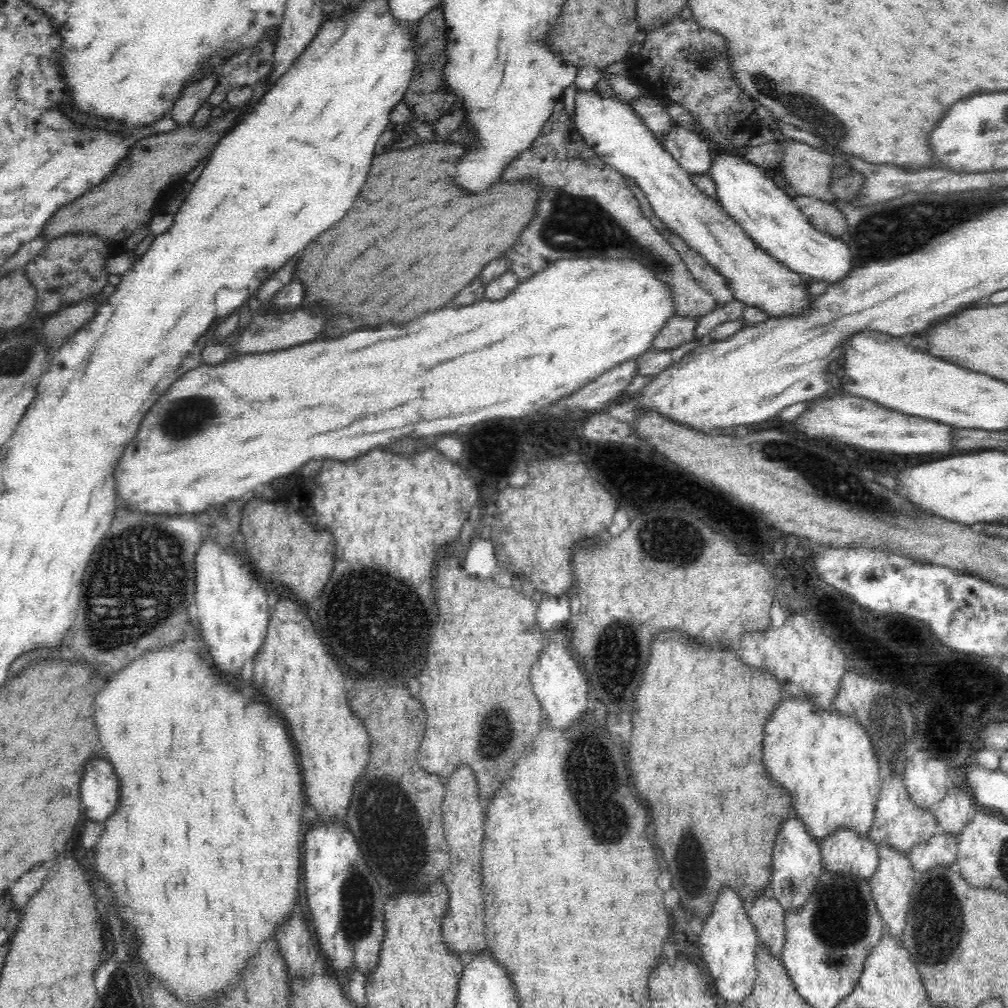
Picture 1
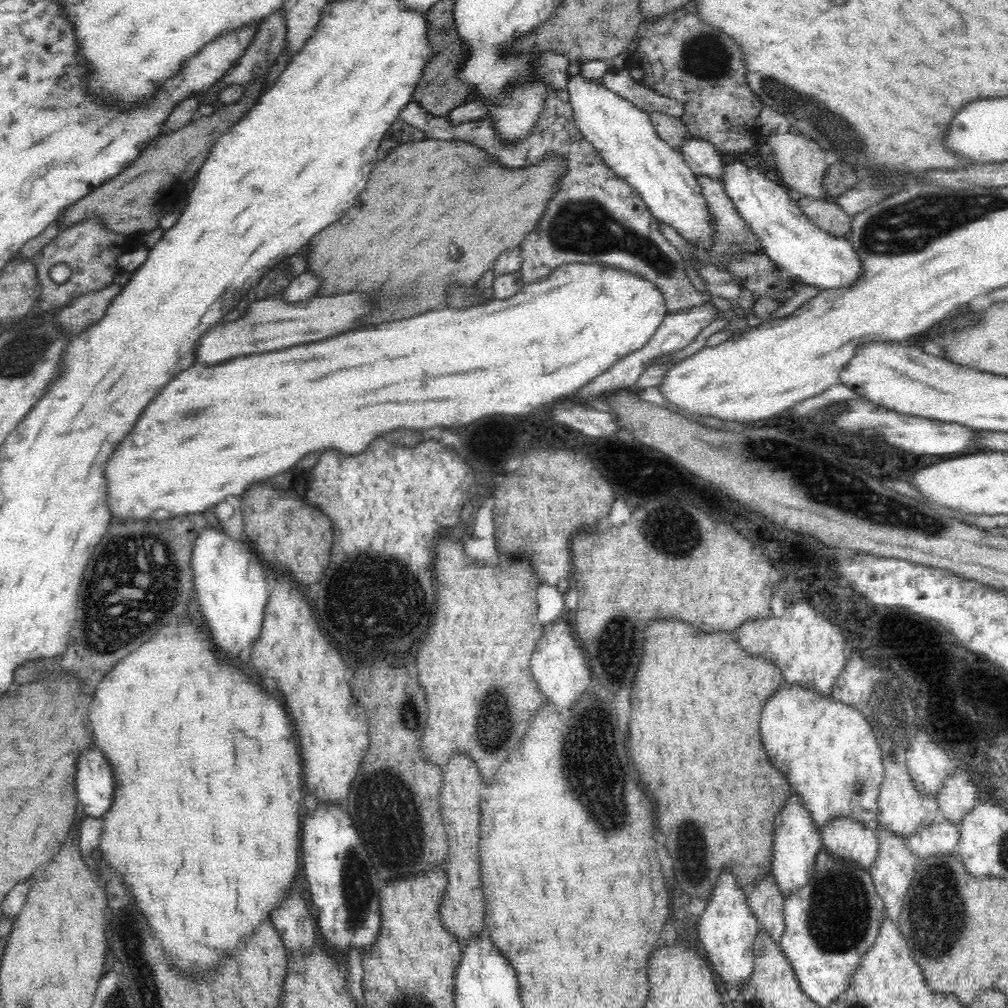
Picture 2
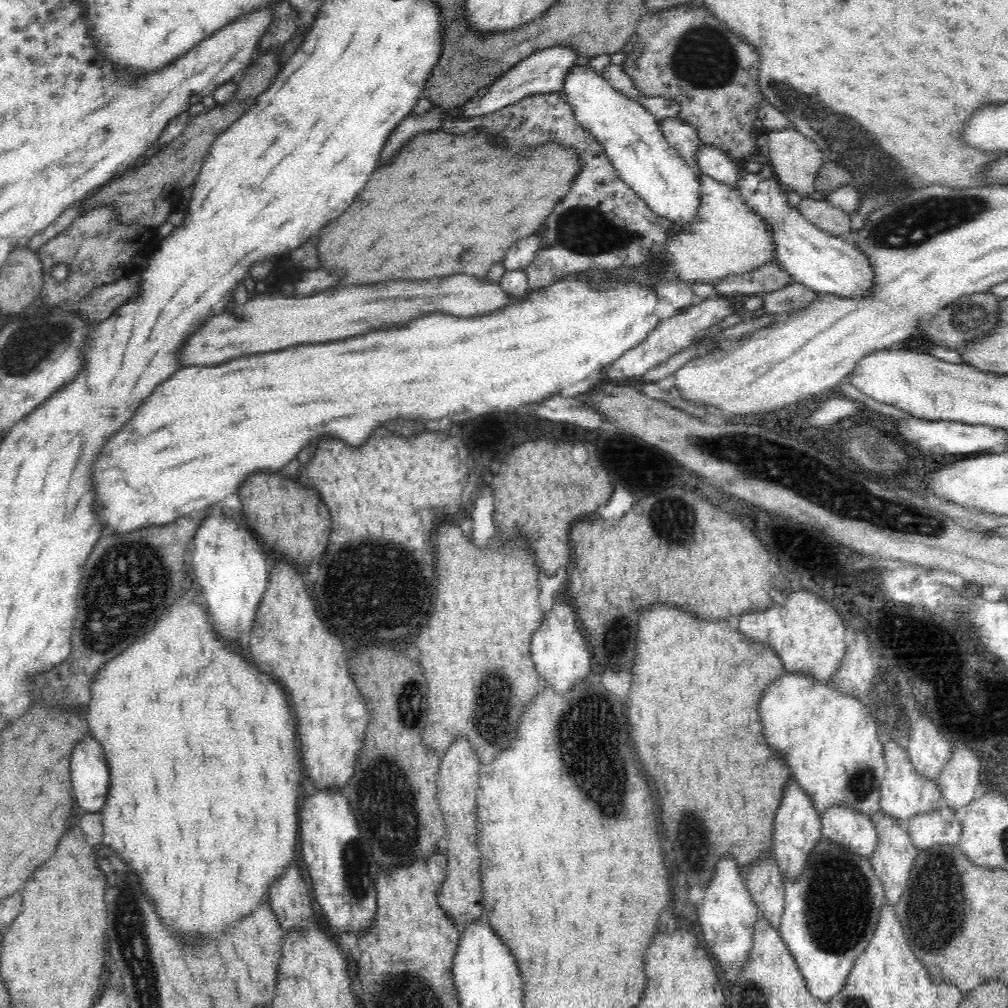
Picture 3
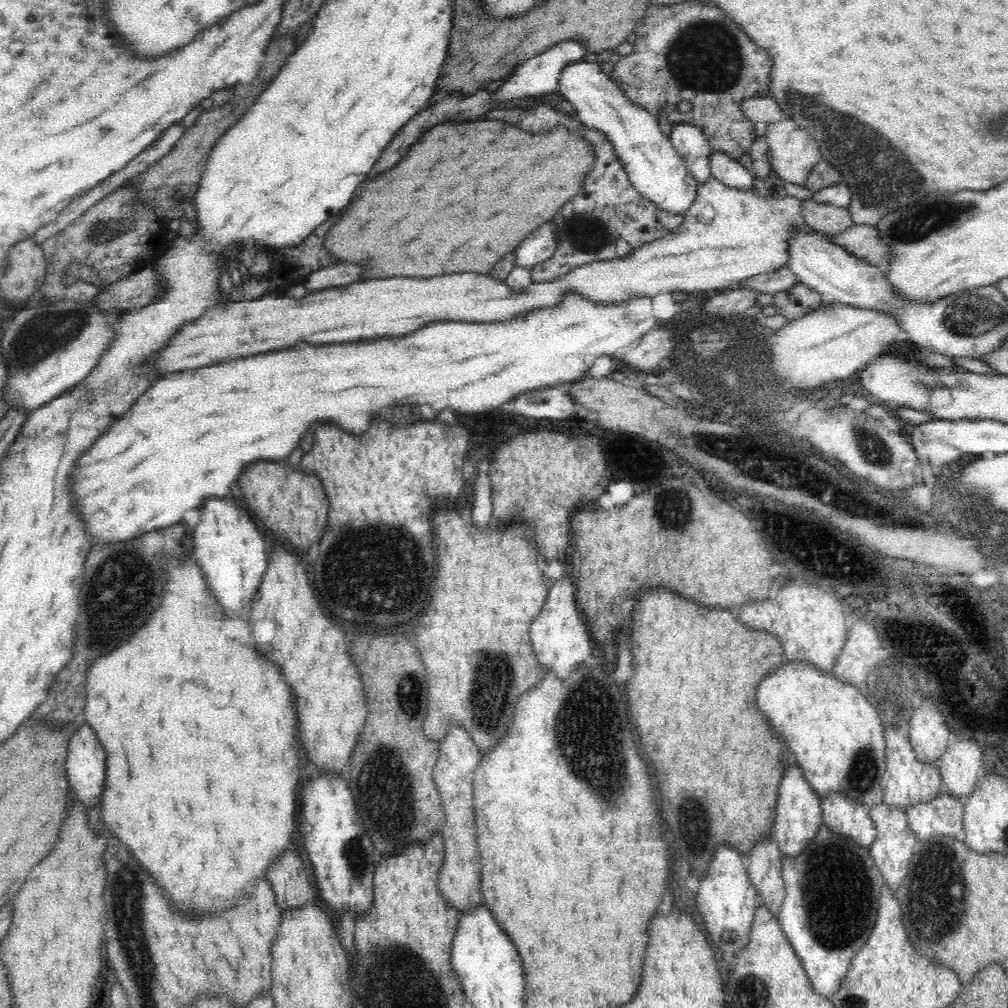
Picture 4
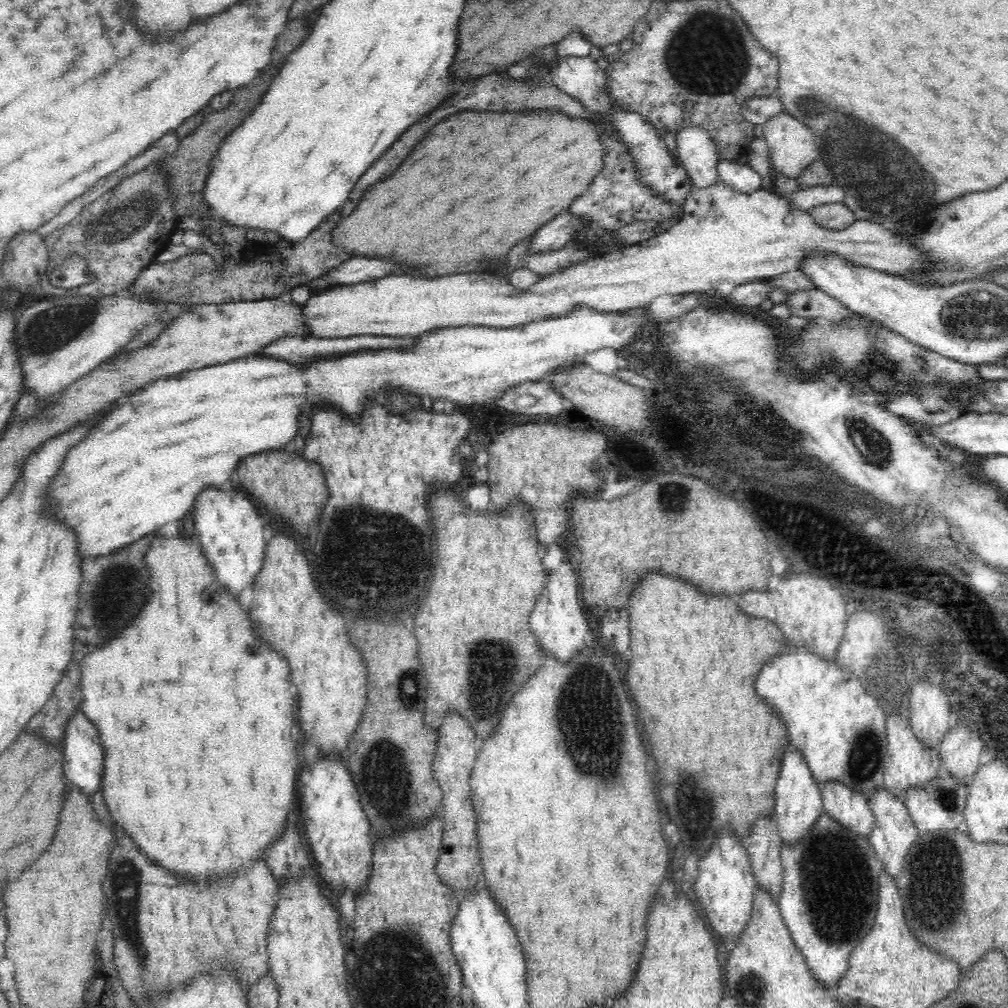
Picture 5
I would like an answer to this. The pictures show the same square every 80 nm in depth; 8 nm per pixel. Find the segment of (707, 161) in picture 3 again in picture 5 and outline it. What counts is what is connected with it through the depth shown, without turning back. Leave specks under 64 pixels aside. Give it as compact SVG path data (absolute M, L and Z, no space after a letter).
M720 158L718 175L724 184L739 193L752 194L767 186L765 178L756 173L751 166L738 161Z

